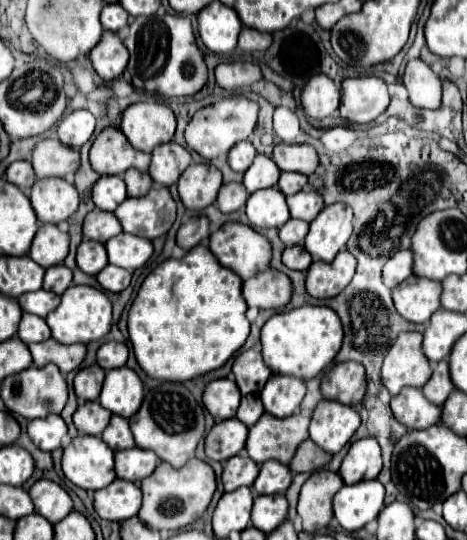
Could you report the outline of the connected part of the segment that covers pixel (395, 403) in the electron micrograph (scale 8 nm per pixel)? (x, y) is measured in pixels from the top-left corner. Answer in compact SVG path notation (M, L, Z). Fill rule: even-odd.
M402 389L392 397L392 413L408 429L428 429L440 421L440 407L432 405L420 389Z

